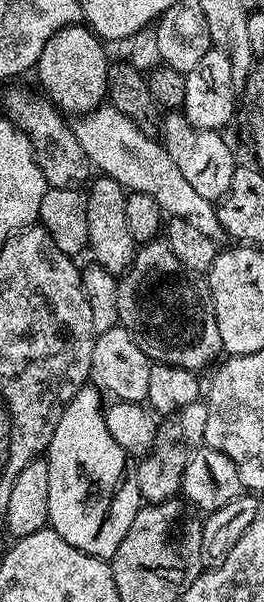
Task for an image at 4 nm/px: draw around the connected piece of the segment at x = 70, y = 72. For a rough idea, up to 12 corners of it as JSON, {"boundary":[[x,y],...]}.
{"boundary":[[84,24],[46,40],[34,75],[68,116],[107,99],[110,58]]}

